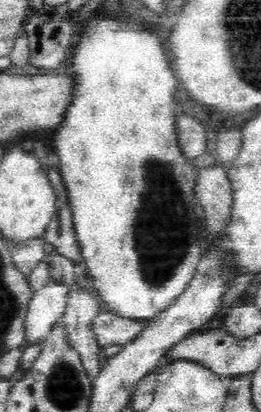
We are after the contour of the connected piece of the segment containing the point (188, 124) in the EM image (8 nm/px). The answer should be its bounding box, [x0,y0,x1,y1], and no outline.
[176,114,208,160]

